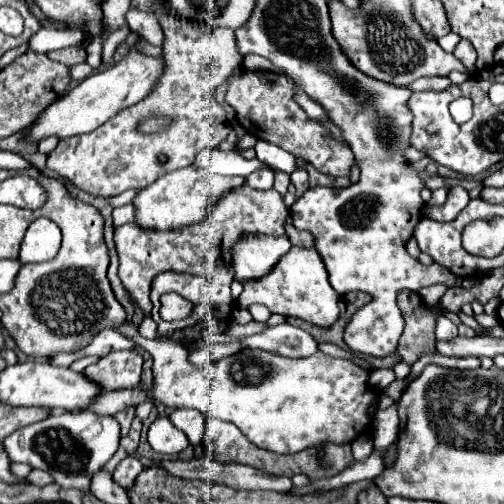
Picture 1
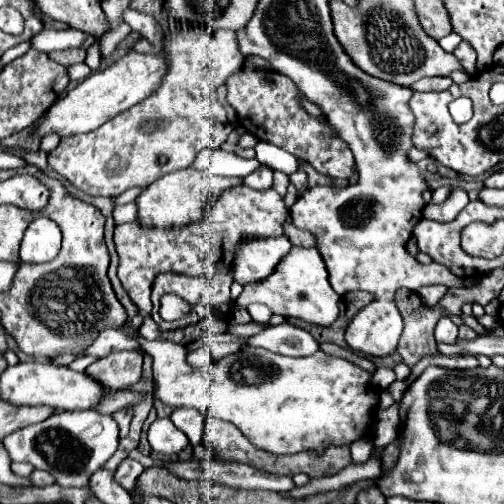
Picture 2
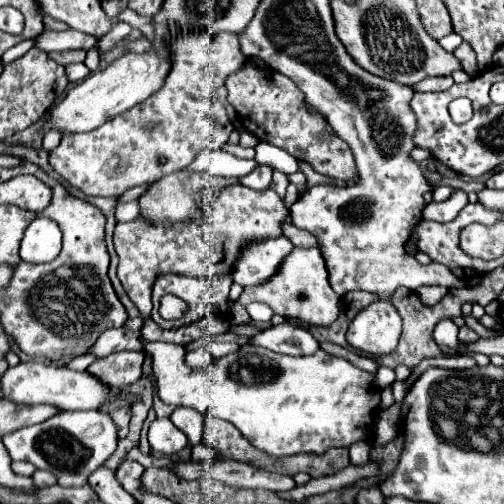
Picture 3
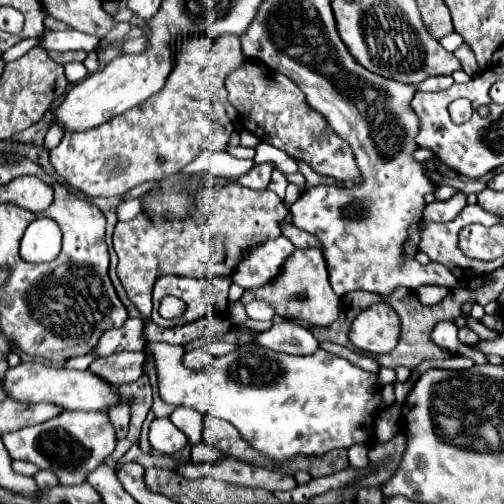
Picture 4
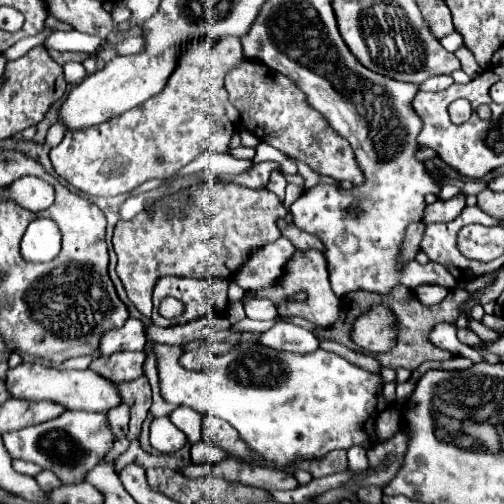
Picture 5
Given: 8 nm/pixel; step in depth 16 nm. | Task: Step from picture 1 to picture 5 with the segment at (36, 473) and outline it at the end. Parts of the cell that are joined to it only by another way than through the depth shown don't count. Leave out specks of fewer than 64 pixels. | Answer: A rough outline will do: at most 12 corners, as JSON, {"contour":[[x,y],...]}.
{"contour":[[50,470],[40,472],[36,482],[50,492],[62,486],[60,478]]}

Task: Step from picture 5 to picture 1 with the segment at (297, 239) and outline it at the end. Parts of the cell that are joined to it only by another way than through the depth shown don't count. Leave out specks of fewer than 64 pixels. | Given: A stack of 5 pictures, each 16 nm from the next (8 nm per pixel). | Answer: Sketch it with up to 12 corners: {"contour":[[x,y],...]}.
{"contour":[[286,224],[286,236],[294,246],[312,248],[314,236],[310,232]]}

